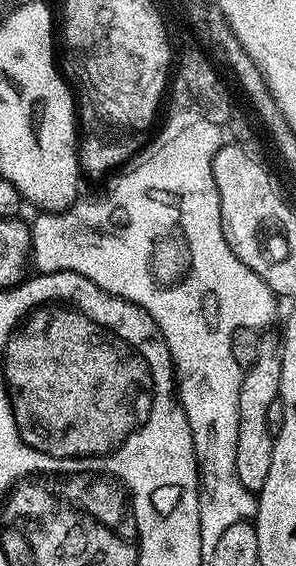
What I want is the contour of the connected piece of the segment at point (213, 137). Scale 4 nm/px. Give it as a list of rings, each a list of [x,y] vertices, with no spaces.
[[[174,122],[159,131],[157,136],[155,133],[151,137],[139,159],[123,173],[125,176],[105,196],[97,200],[80,198],[64,212],[37,215],[37,220],[30,224],[30,260],[37,273],[73,272],[94,282],[111,296],[138,305],[154,318],[172,355],[174,387],[194,438],[196,466],[200,470],[200,533],[202,546],[210,550],[234,522],[256,514],[257,497],[238,482],[238,470],[234,466],[238,450],[238,394],[242,370],[238,362],[234,362],[232,338],[241,330],[264,330],[276,316],[278,297],[266,281],[243,264],[234,250],[230,250],[224,237],[212,165],[226,140],[222,128]]]

